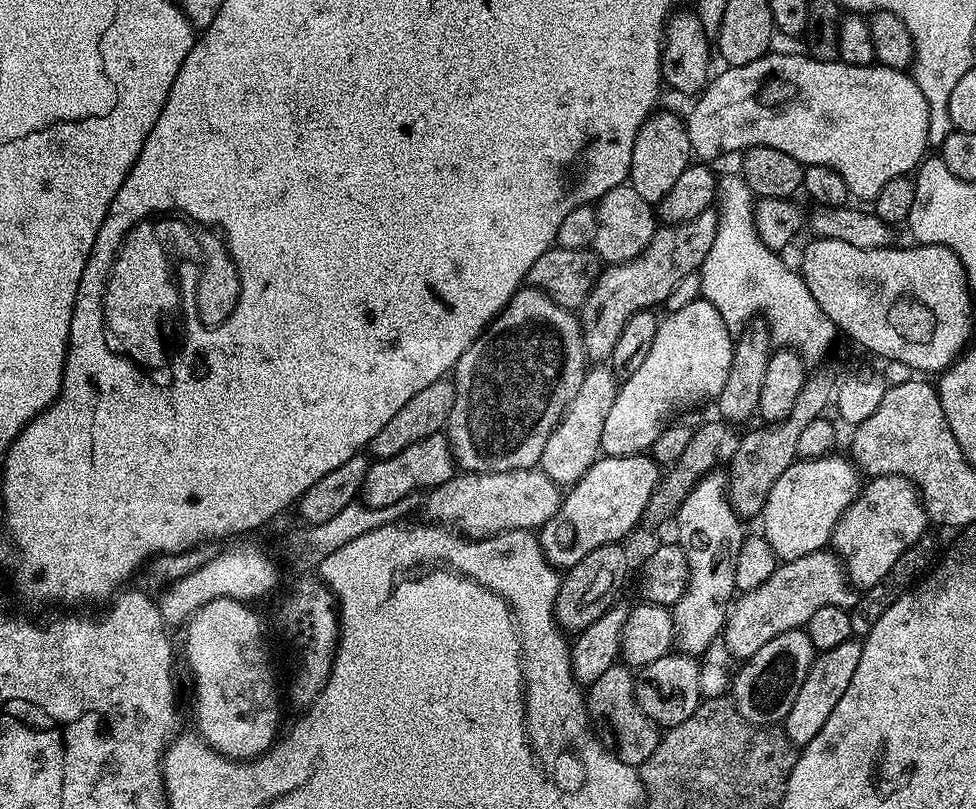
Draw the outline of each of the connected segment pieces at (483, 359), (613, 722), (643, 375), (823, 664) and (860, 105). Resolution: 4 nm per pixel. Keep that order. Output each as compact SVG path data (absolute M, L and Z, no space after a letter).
M521 287L500 315L462 354L454 369L454 410L446 425L452 458L465 472L510 472L535 468L542 458L542 446L564 416L586 371L584 335L577 313L558 306L544 292Z
M617 662L605 670L592 684L587 685L588 717L596 736L624 764L639 766L654 754L662 732L649 716L636 704L636 684L633 669Z
M699 298L676 313L667 313L659 321L657 333L650 345L650 352L642 366L617 387L614 406L606 414L606 426L602 426L599 451L605 456L638 456L647 453L652 443L663 434L664 429L677 419L679 412L696 408L699 404L715 401L722 386L726 386L726 374L730 374L733 333L729 332L722 314L714 310L709 300Z
M853 638L842 642L842 646L834 646L834 650L819 653L813 660L806 682L802 682L802 690L798 690L798 698L794 698L794 706L790 706L790 714L782 722L782 731L793 746L809 744L814 734L826 726L826 718L830 718L842 694L846 694L846 686L850 686L850 678L854 678L854 670L858 670L858 658L862 658L863 649L863 643Z
M769 52L760 59L755 59L754 62L747 63L746 66L740 67L725 67L723 71L709 81L709 85L695 99L695 106L691 110L689 116L686 116L688 125L688 137L690 138L693 155L700 160L712 162L712 159L718 158L724 154L732 152L745 152L750 148L760 146L770 146L771 149L782 151L784 154L789 154L800 164L808 167L810 165L830 166L838 174L842 175L846 182L849 195L853 199L875 201L879 191L883 186L894 177L907 175L911 173L925 157L925 150L928 150L928 134L929 134L929 107L926 104L926 98L922 95L922 90L919 90L915 79L903 69L886 67L884 65L871 64L866 67L850 66L848 63L840 61L832 61L824 63L821 60L816 60L806 54L775 54Z

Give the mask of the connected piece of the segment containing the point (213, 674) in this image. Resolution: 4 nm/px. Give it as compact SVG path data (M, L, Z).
M218 598L214 602L210 602L209 604L204 604L202 607L200 607L197 612L195 612L192 616L192 619L187 621L186 629L188 628L188 637L184 640L184 656L186 659L188 659L188 664L190 667L192 667L192 676L194 679L196 679L196 724L200 729L198 729L199 735L202 737L205 744L208 745L209 748L216 749L217 752L220 753L221 756L229 759L229 760L252 760L256 756L262 755L264 752L268 751L269 748L272 747L273 744L276 743L278 739L278 733L281 731L280 728L280 696L282 700L282 692L280 689L280 692L278 689L276 689L276 680L274 677L272 677L272 664L270 661L268 661L268 648L266 645L264 645L264 624L262 621L260 621L260 616L258 613L255 612L255 607L249 606L245 601L243 600L231 600L230 598Z

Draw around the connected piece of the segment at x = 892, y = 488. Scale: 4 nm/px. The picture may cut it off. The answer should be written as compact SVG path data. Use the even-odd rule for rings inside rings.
M874 476L861 487L854 503L832 531L831 551L844 562L853 588L867 590L888 576L900 555L929 531L928 512L911 480L901 476Z

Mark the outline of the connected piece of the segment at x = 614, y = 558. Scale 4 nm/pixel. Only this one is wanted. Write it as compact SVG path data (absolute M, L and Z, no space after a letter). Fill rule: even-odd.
M623 543L598 546L598 550L590 550L590 554L582 558L582 562L578 562L563 573L556 599L556 622L565 633L575 634L586 630L590 622L598 622L598 618L602 618L602 614L606 614L606 610L612 607L617 599L616 583L628 576L628 552L624 547Z

